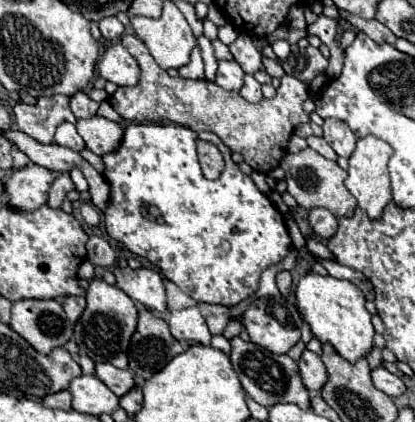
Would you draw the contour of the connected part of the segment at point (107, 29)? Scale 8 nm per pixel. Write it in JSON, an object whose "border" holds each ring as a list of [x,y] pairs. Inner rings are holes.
{"border":[[[115,16],[103,18],[103,20],[99,22],[99,30],[101,30],[103,40],[107,40],[107,42],[113,42],[113,40],[121,38],[121,36],[123,36],[123,32],[125,32],[123,24],[121,24],[121,22],[119,22]]]}

